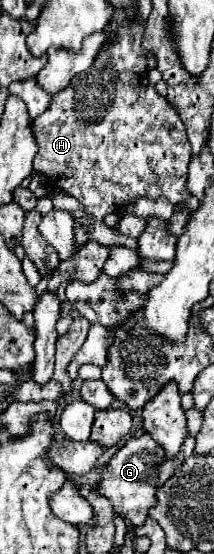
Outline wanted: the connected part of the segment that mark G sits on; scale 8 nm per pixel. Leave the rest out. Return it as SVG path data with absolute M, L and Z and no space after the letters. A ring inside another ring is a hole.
M147 434L133 436L109 460L107 468L101 474L101 482L97 484L97 492L113 504L115 516L125 518L129 526L137 528L145 522L149 508L155 506L155 500L157 500L155 484L157 484L161 464L163 464L163 448L159 448L159 444L155 444L155 440L151 440L151 436Z

